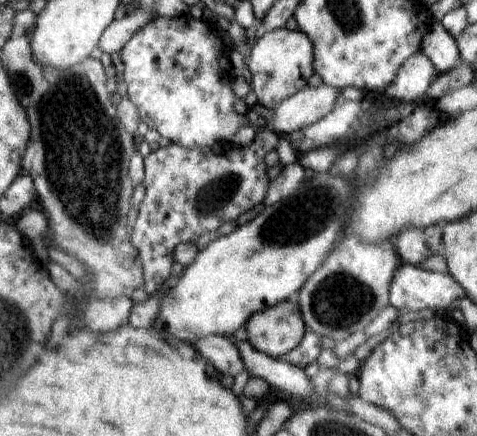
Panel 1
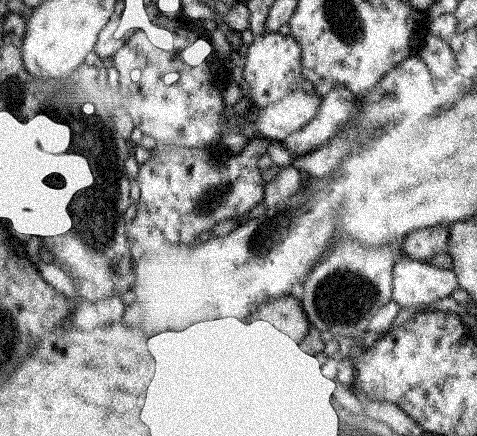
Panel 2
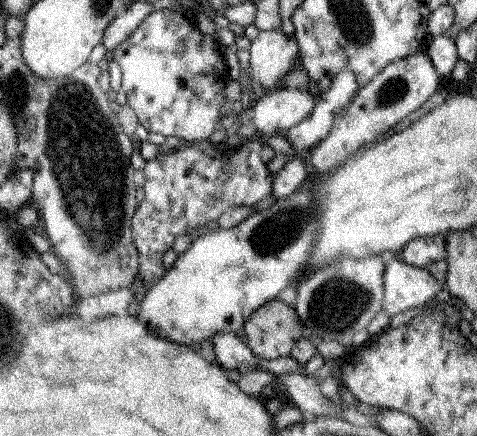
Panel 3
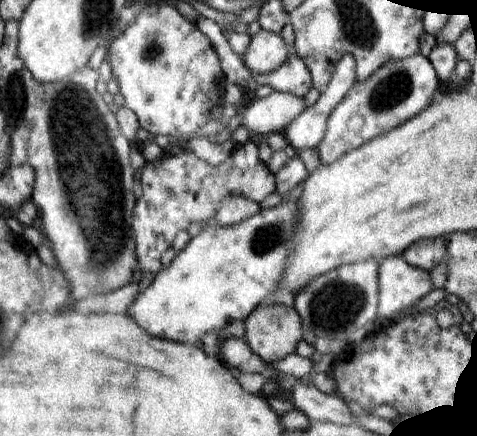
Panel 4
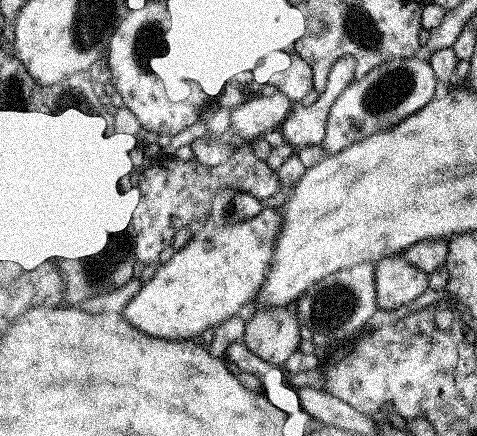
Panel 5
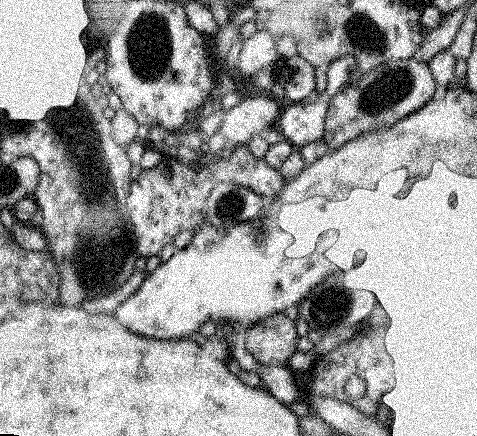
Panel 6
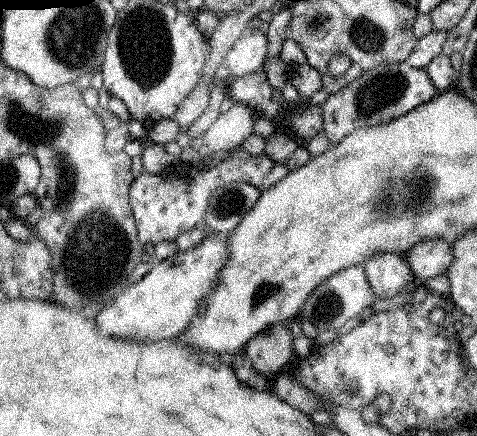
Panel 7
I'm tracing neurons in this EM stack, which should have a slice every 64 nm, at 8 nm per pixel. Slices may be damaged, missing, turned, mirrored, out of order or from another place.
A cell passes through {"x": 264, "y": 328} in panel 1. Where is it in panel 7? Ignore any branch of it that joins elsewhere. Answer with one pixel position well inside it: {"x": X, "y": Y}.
{"x": 271, "y": 352}

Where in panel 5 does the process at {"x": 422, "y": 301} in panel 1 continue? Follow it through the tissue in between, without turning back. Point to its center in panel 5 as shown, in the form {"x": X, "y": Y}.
{"x": 398, "y": 284}

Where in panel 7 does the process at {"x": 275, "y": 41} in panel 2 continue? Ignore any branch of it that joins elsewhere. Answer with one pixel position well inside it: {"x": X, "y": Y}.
{"x": 248, "y": 55}

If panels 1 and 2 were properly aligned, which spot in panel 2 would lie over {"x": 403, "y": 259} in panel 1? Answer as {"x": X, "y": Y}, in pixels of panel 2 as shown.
{"x": 408, "y": 254}

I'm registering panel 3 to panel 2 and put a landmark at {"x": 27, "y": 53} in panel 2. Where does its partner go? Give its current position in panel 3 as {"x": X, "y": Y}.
{"x": 32, "y": 48}

